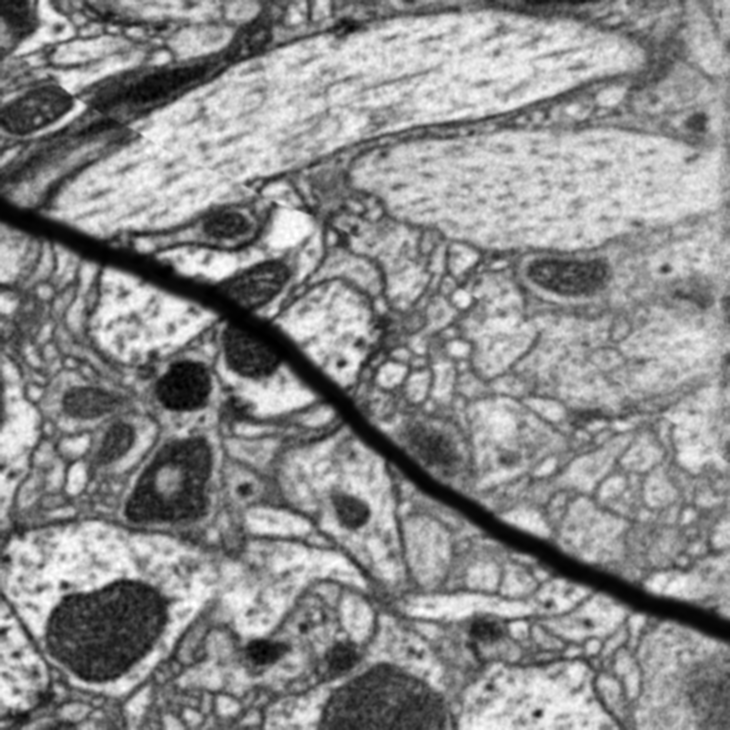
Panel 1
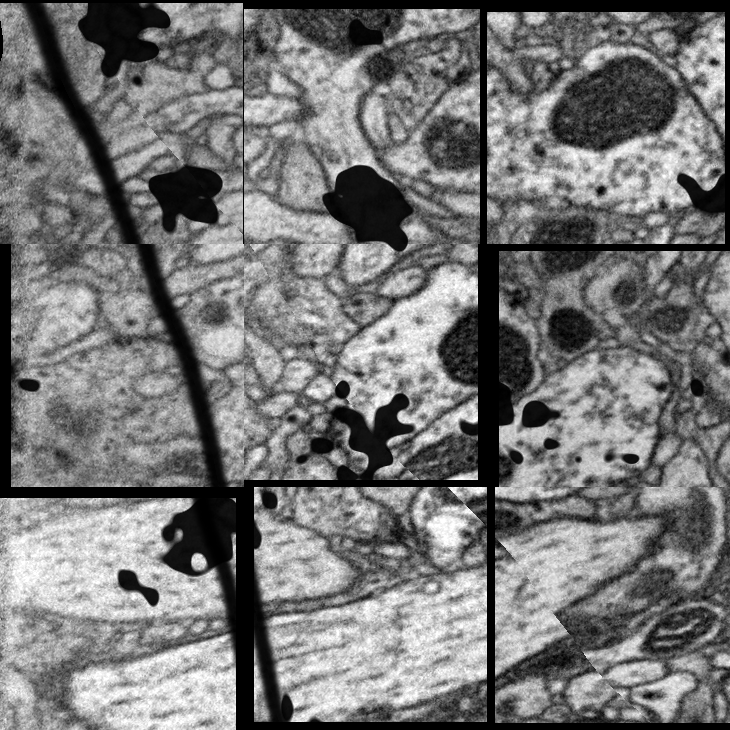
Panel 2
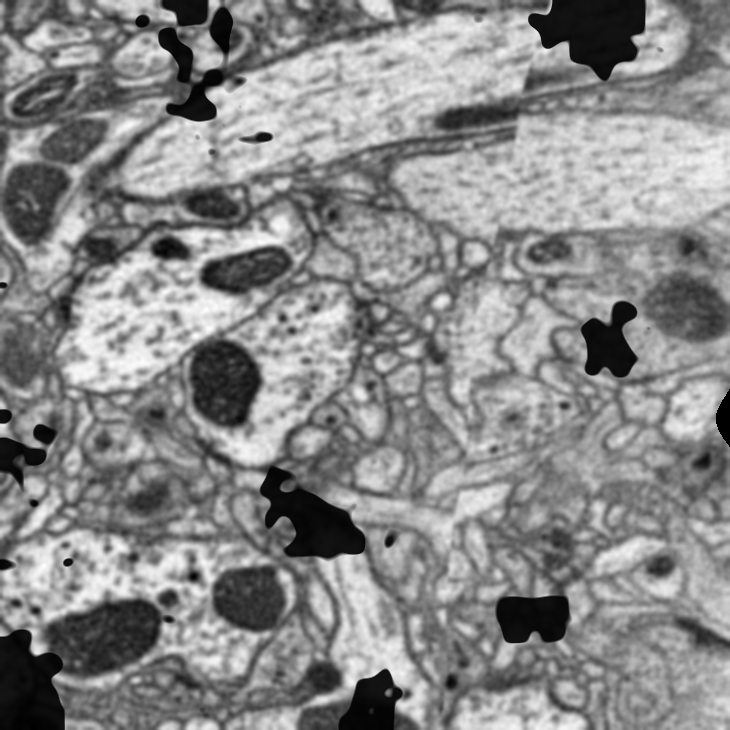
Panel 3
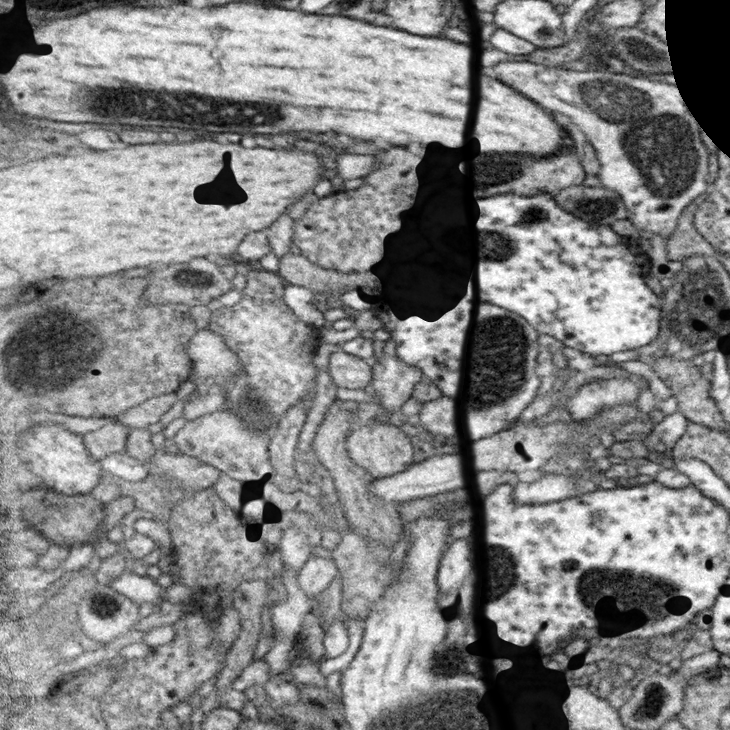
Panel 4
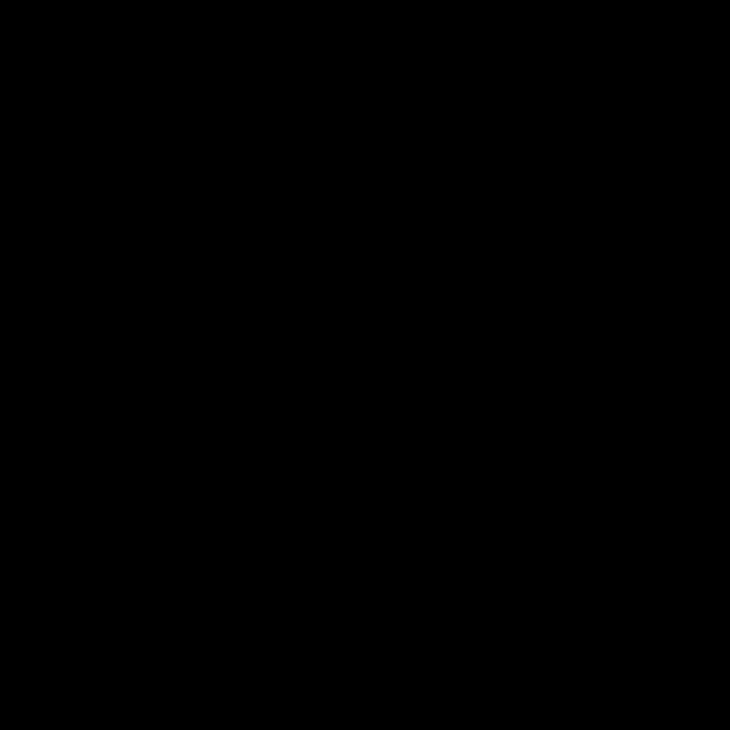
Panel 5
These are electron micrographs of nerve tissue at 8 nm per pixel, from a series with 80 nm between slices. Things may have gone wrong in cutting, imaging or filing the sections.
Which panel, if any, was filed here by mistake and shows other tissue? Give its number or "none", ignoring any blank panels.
none

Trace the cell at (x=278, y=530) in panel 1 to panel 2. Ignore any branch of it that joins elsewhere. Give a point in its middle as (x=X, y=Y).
(x=472, y=204)

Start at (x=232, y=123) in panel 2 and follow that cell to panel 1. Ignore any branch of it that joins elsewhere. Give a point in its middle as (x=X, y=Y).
(x=518, y=583)

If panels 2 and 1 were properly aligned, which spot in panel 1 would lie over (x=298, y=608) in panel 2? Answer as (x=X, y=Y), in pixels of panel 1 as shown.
(x=418, y=131)

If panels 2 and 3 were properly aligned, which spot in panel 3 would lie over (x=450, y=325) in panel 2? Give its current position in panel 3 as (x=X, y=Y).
(x=254, y=402)

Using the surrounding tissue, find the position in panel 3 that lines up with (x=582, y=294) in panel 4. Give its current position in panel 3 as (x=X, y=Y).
(x=130, y=330)

